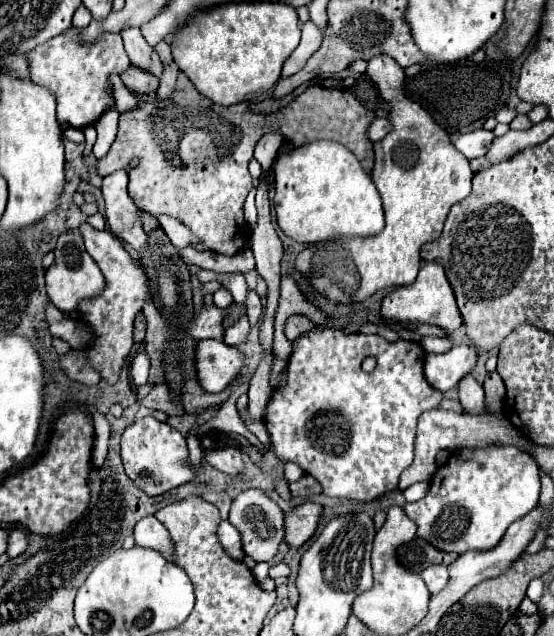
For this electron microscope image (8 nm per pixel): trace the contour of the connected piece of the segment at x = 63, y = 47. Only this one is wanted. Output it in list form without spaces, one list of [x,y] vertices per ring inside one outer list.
[[[76,28],[36,46],[28,52],[32,82],[50,90],[58,102],[58,122],[84,130],[100,120],[100,116],[114,106],[114,96],[108,90],[110,76],[122,74],[130,64],[120,34],[106,34],[96,44],[80,44]]]

